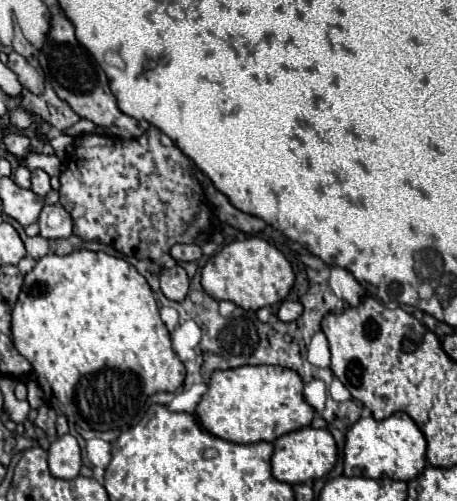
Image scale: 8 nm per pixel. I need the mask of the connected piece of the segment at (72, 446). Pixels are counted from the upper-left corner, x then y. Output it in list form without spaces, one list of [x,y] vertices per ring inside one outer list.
[[[73,435],[55,439],[49,447],[49,471],[57,479],[75,479],[81,467],[81,449]]]

